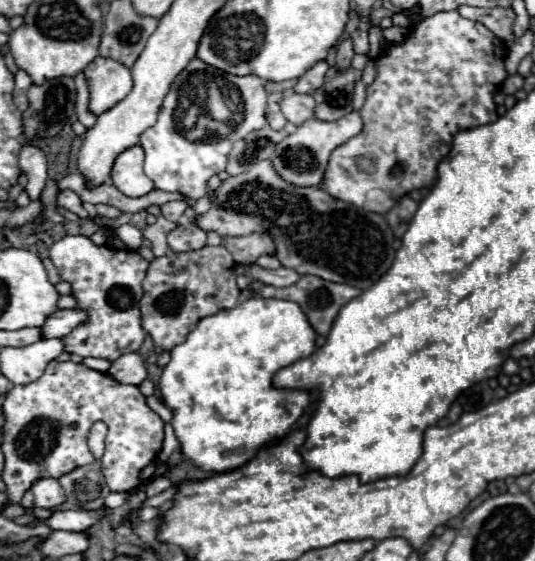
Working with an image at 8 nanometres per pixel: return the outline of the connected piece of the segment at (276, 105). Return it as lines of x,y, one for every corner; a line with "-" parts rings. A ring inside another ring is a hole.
272,93
268,97
268,113
266,113
268,127
270,129
278,129
278,131
284,129
284,125
286,125
286,119
280,113
280,101
282,101
282,95
280,93

